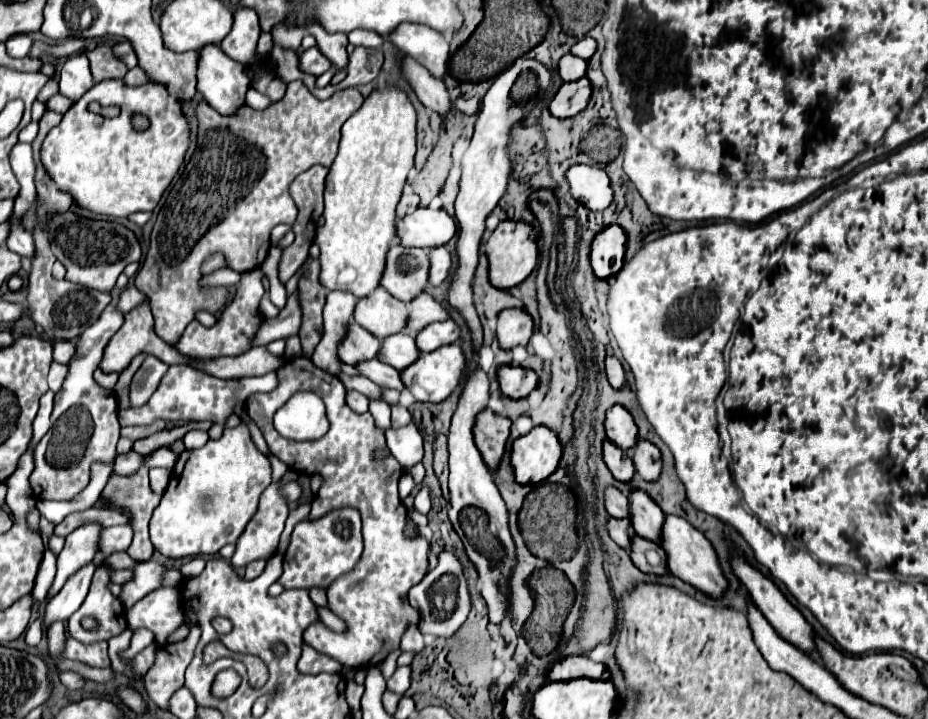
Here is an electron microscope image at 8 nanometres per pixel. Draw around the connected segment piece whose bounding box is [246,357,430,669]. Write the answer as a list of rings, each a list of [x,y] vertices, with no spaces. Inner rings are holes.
[[[298,357],[282,365],[278,369],[278,377],[280,383],[272,393],[254,393],[248,399],[248,415],[260,427],[270,451],[280,461],[296,471],[322,477],[322,487],[316,494],[318,498],[311,502],[308,519],[322,517],[330,509],[342,505],[352,505],[362,513],[362,535],[366,543],[366,559],[360,559],[358,567],[338,577],[338,581],[328,589],[328,609],[344,621],[344,631],[336,633],[322,621],[316,621],[304,631],[304,641],[348,669],[366,669],[382,663],[384,657],[400,645],[400,637],[410,621],[418,623],[416,609],[412,609],[410,603],[404,605],[402,597],[426,575],[430,543],[410,541],[404,537],[406,507],[398,497],[398,479],[404,469],[392,455],[376,461],[374,453],[378,449],[388,449],[384,431],[376,427],[370,413],[354,413],[346,405],[346,389],[338,377],[318,369],[306,357]],[[302,389],[314,391],[326,403],[330,431],[318,441],[290,441],[280,437],[274,429],[274,413],[292,397],[292,393]]]

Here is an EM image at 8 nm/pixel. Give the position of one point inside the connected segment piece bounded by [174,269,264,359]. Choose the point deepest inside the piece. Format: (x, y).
(240, 318)

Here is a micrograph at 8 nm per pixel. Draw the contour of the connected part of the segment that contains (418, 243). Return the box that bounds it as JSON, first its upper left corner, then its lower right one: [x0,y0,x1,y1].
[396,207,456,249]

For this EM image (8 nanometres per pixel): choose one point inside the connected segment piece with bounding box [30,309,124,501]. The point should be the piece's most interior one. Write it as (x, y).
(85, 428)

